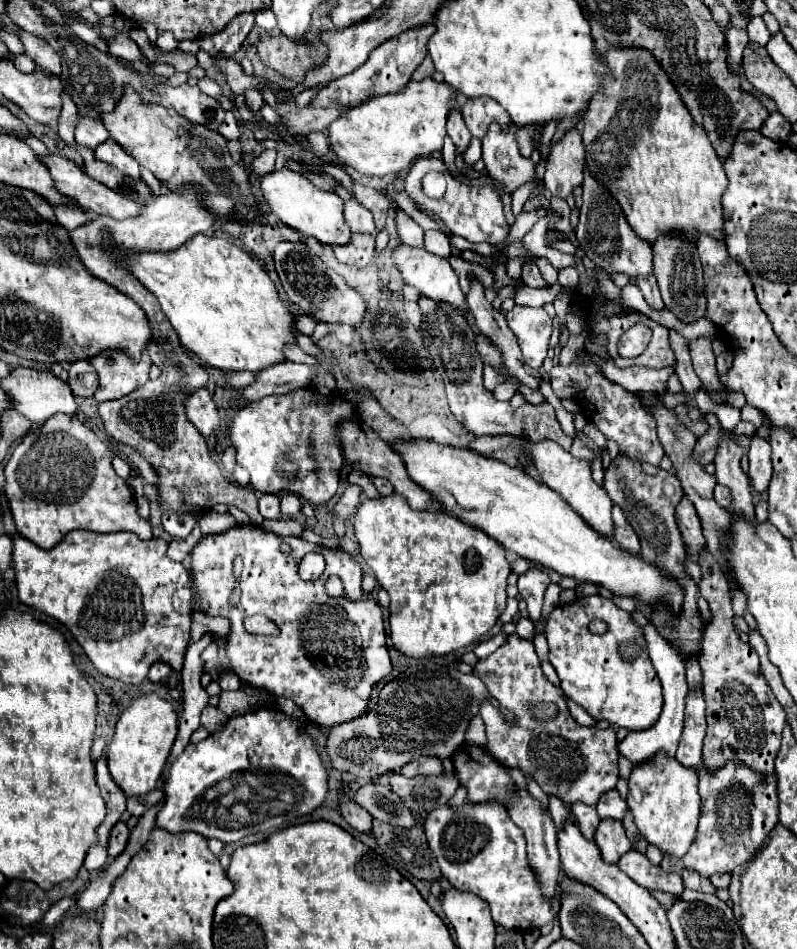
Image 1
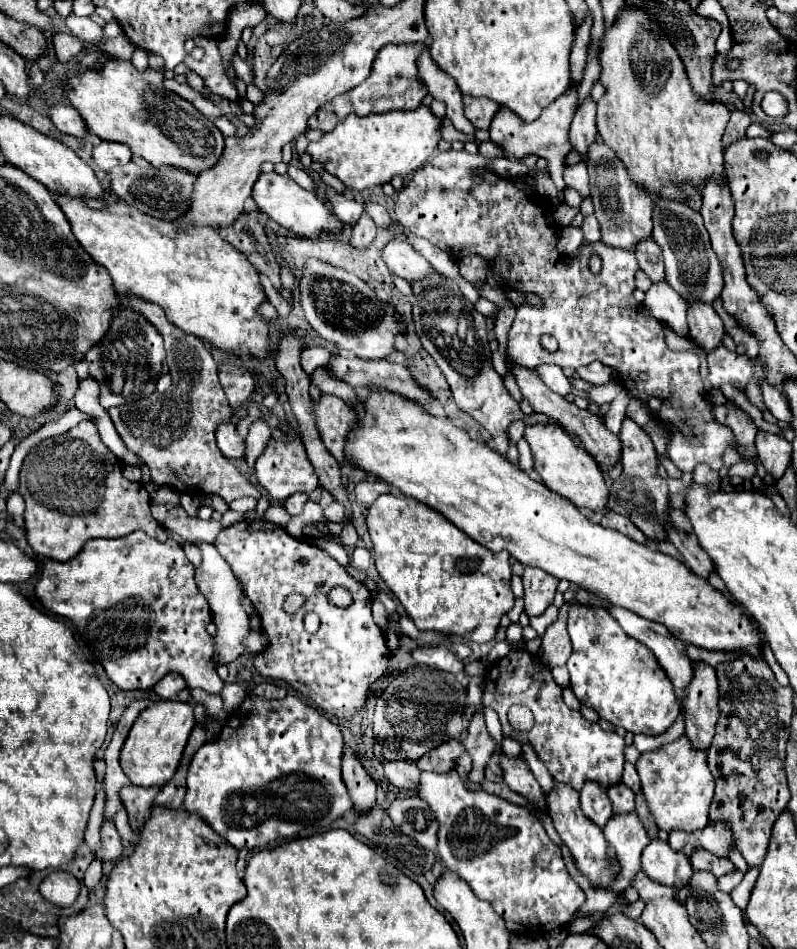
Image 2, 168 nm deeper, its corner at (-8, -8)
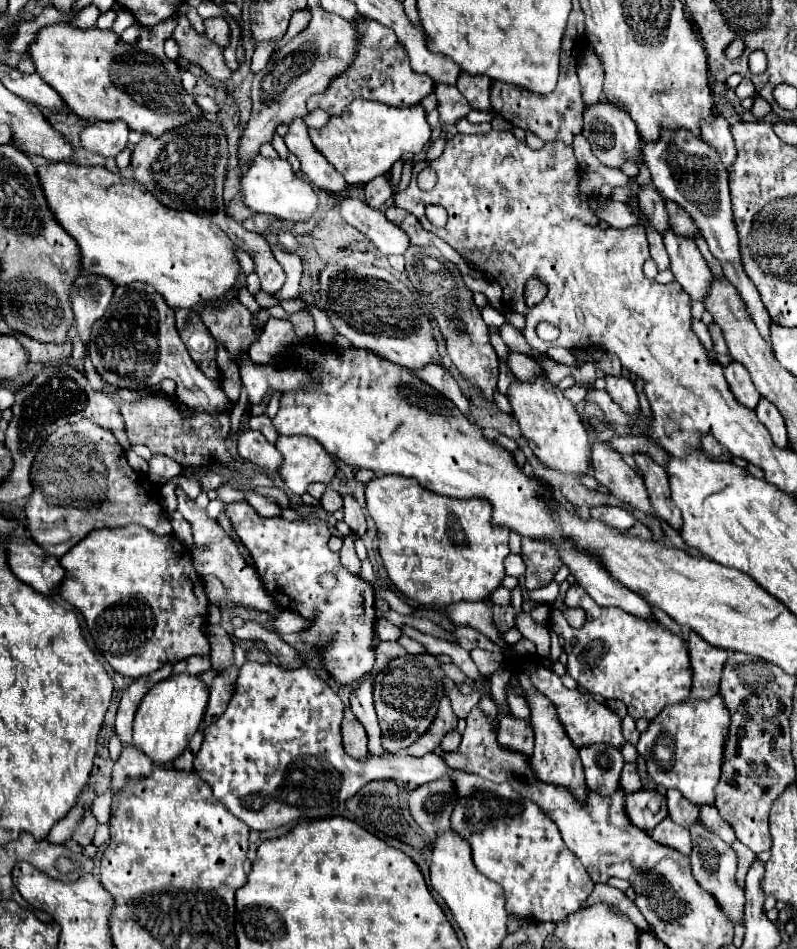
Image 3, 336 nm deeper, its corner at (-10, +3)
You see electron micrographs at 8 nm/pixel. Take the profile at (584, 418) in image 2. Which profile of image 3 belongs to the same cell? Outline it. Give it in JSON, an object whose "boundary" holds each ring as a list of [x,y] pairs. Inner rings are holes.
{"boundary":[[[597,441],[593,447],[593,477],[597,483],[615,495],[619,501],[655,517],[649,503],[643,479],[631,467],[627,467],[617,451],[611,451],[605,443]]]}

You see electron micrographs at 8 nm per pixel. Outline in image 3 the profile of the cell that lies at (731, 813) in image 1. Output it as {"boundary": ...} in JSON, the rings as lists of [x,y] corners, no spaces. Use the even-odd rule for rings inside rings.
{"boundary":[[[667,791],[667,805],[669,805],[669,817],[683,827],[689,827],[697,819],[697,807],[687,803],[679,791]]]}

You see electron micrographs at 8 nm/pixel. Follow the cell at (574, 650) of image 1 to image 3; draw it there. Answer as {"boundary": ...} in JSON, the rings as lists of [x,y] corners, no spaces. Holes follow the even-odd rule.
{"boundary":[[[577,583],[569,587],[567,597],[565,597],[565,607],[579,607],[585,611],[585,625],[581,629],[573,629],[567,621],[561,609],[555,609],[551,613],[549,625],[551,629],[565,639],[565,651],[569,655],[567,661],[567,673],[577,681],[577,685],[589,693],[599,693],[605,699],[619,699],[627,705],[629,715],[633,719],[645,717],[647,721],[651,721],[663,707],[667,705],[675,705],[681,701],[689,699],[689,691],[691,691],[691,663],[689,663],[689,655],[687,655],[687,643],[683,637],[675,635],[671,629],[667,629],[661,623],[647,623],[645,619],[633,617],[625,611],[619,611],[615,607],[601,607],[597,605],[587,591],[583,591],[583,587],[579,587]],[[577,637],[579,643],[571,645],[571,639]]]}

